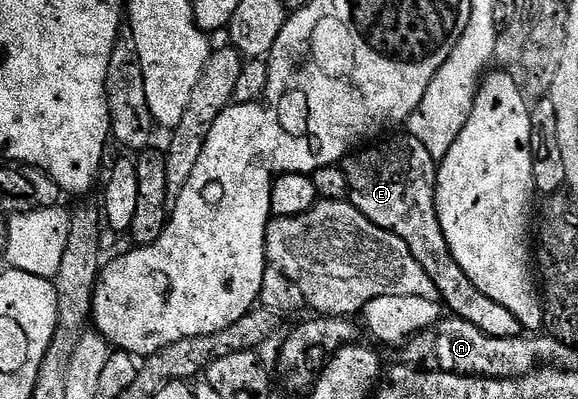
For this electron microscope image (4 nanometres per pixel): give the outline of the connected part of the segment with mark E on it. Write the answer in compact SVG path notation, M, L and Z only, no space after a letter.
M397 135L392 138L396 144L389 144L385 139L378 143L377 148L364 146L344 157L342 169L352 191L350 203L363 216L370 218L370 222L395 233L410 246L414 258L418 258L422 268L430 274L430 278L434 278L440 290L440 300L446 308L448 303L447 311L453 317L473 323L478 330L496 339L520 336L522 329L518 318L506 310L506 306L496 304L489 296L482 294L452 257L440 225L440 215L436 213L438 161L432 157L430 150L426 150L426 146L422 146L422 142L418 142L418 138L400 140Z

